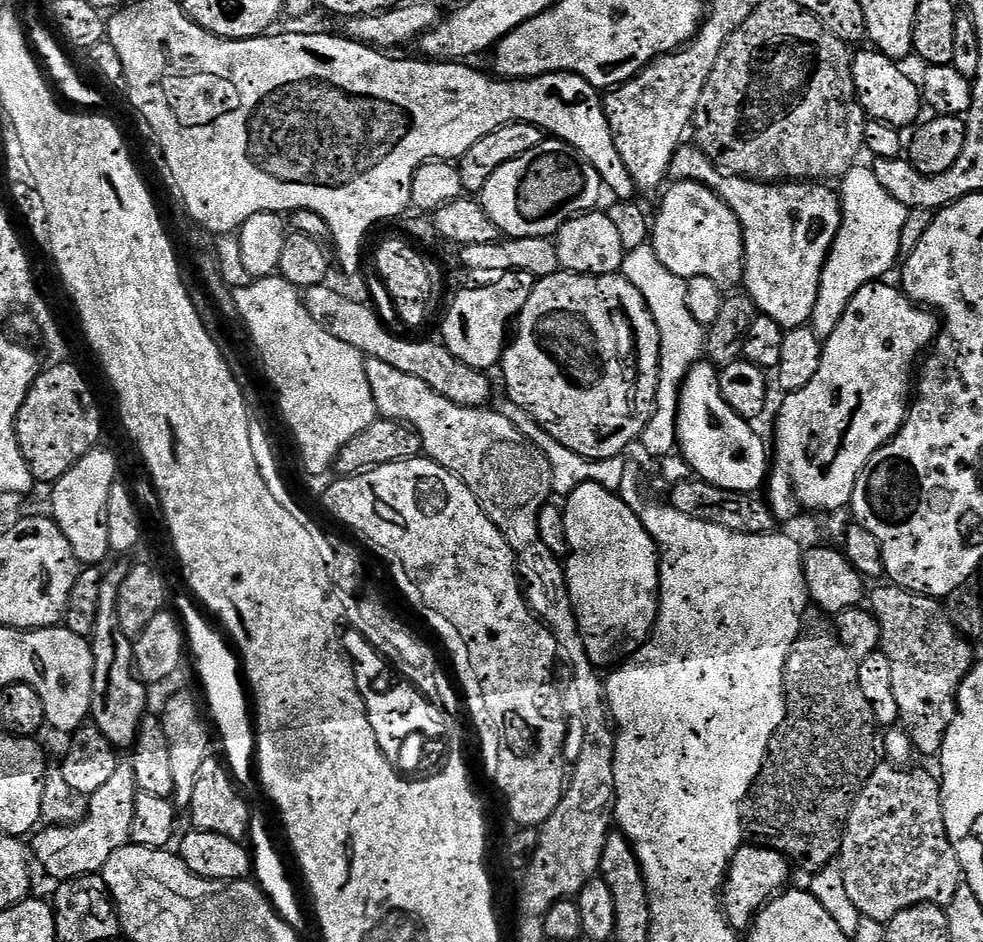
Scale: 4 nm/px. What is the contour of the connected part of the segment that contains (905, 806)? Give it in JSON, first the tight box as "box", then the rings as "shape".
{"box":[838,763,962,922],"shape":[[[877,763],[874,774],[864,784],[850,810],[848,825],[842,838],[838,867],[846,894],[865,921],[887,922],[902,910],[919,904],[949,905],[962,888],[962,873],[954,846],[948,837],[949,821],[944,818],[940,781],[935,775],[913,766]]]}

